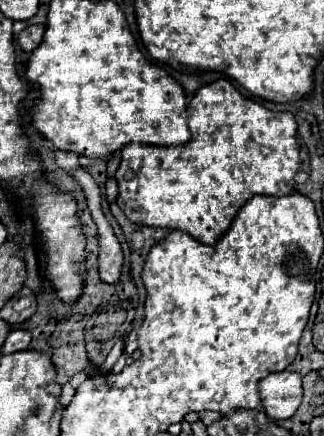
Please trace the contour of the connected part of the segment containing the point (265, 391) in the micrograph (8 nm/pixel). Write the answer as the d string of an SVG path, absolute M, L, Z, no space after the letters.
M291 370L269 374L259 382L261 404L271 420L291 418L301 404L301 376Z

